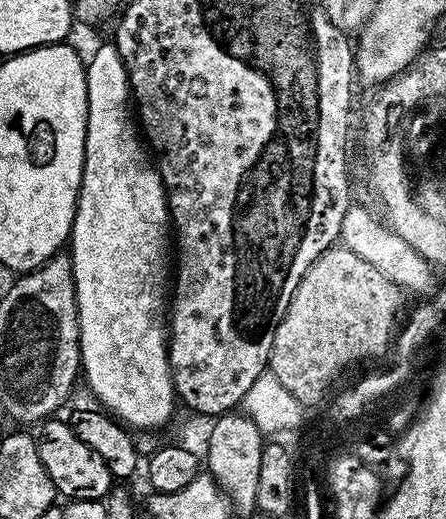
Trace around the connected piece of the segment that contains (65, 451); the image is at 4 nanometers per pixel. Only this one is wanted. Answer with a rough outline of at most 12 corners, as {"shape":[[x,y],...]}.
{"shape":[[46,419],[39,459],[58,494],[104,501],[107,463],[71,431]]}

